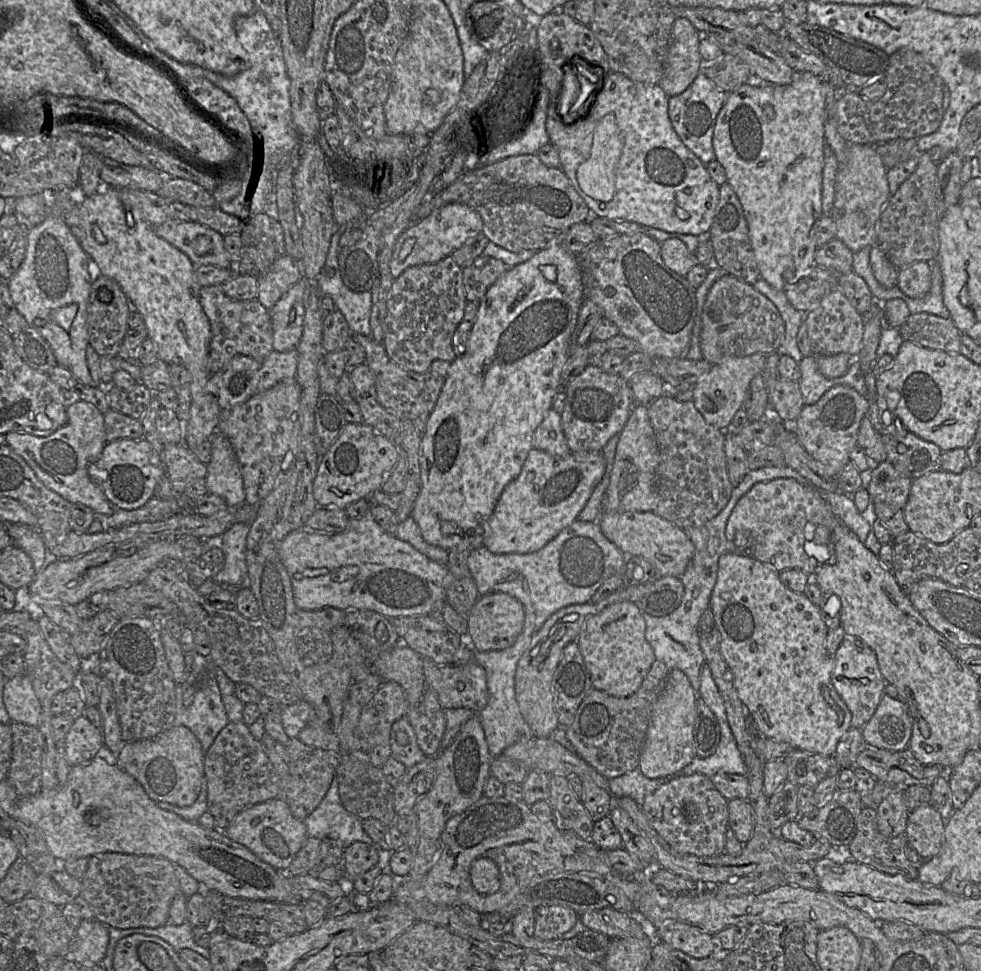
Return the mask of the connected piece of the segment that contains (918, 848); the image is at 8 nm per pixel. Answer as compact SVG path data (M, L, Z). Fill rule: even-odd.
M922 805L909 812L905 836L921 861L940 852L945 822L932 805Z

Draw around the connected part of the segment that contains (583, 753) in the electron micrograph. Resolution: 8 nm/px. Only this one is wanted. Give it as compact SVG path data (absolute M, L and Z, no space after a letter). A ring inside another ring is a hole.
M655 659L640 688L634 694L624 698L609 696L592 688L579 705L572 724L565 728L566 738L573 746L575 753L607 780L627 774L638 767L652 706L663 690L669 672L668 666Z

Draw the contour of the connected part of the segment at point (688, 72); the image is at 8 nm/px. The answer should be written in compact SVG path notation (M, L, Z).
M677 18L671 32L666 64L658 83L668 97L683 93L703 67L699 52L702 34L686 18Z

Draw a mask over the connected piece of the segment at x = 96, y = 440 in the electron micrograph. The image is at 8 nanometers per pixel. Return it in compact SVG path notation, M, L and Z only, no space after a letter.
M69 401L65 408L66 421L50 435L9 432L5 443L32 468L38 479L72 504L82 503L95 514L111 515L116 508L105 496L102 488L88 474L87 467L100 457L105 446L104 414L84 401Z

